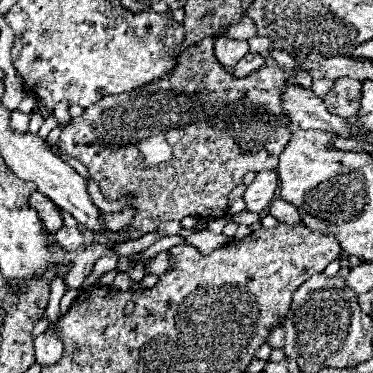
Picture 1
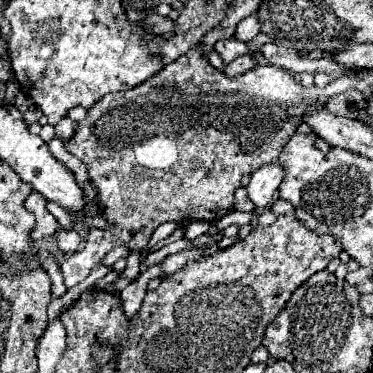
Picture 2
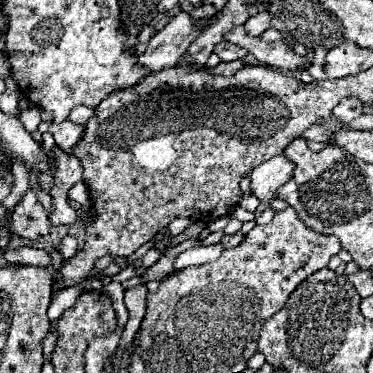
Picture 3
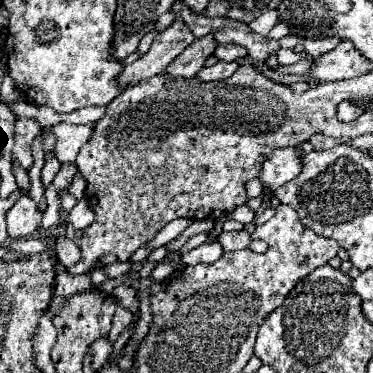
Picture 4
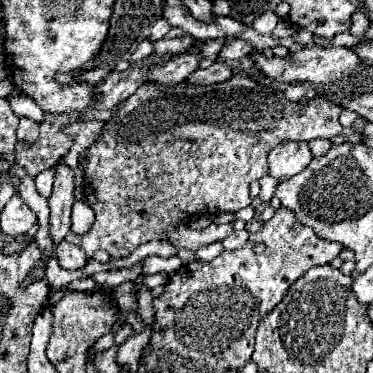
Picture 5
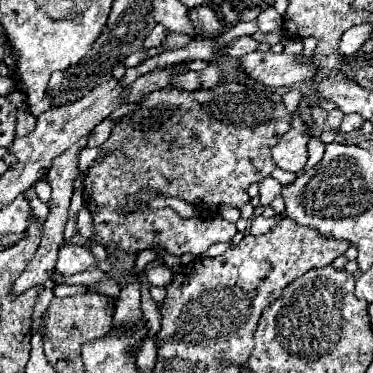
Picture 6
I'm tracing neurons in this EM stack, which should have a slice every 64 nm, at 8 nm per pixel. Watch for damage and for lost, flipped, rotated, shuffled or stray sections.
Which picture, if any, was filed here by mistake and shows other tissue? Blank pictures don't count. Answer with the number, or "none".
none

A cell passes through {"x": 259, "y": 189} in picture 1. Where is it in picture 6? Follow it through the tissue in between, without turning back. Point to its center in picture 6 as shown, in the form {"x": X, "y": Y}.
{"x": 291, "y": 155}

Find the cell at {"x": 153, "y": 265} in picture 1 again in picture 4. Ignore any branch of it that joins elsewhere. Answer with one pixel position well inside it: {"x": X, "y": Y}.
{"x": 206, "y": 253}

